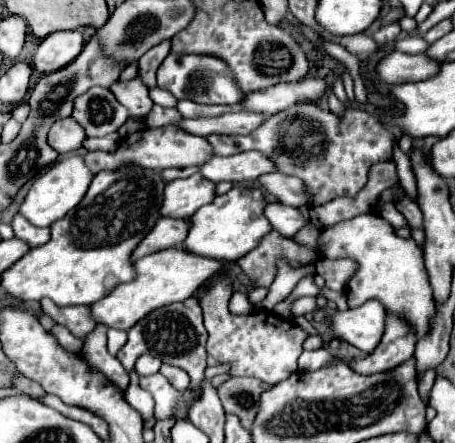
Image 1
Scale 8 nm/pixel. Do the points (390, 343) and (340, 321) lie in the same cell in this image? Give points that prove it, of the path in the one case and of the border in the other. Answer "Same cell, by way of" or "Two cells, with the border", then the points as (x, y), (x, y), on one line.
Two cells, with the border (366, 355), (369, 355), (377, 347), (377, 344), (381, 341), (382, 335), (384, 334), (386, 317), (389, 316)

